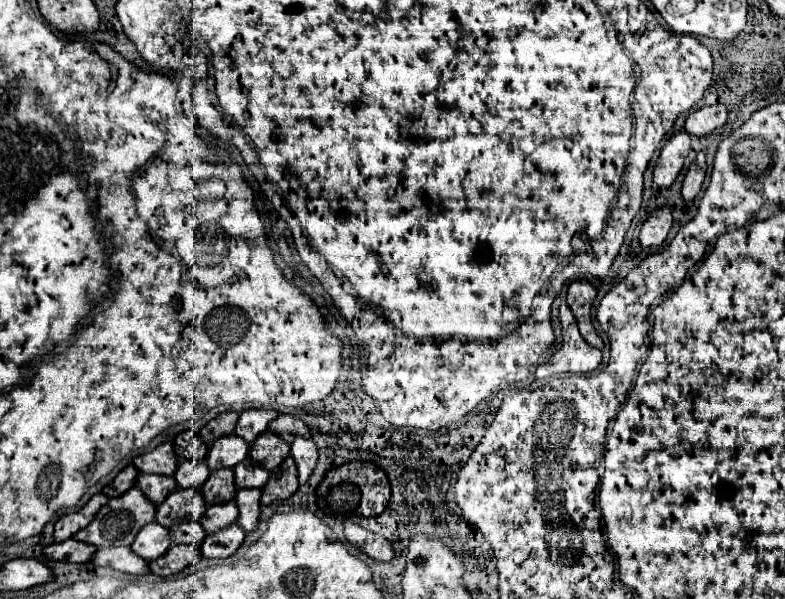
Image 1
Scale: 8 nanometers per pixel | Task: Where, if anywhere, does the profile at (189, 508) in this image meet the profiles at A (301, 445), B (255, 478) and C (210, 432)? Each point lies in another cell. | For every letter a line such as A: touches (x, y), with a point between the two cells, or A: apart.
A: apart
B: apart
C: apart

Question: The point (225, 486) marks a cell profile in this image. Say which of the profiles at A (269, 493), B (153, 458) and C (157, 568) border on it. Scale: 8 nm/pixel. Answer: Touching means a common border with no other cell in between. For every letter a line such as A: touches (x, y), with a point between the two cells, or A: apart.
A: apart
B: apart
C: apart

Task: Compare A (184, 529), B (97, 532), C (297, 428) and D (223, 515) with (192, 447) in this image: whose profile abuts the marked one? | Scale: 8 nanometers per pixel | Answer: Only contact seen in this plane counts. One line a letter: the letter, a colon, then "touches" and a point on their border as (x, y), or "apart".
A: apart
B: apart
C: apart
D: apart

